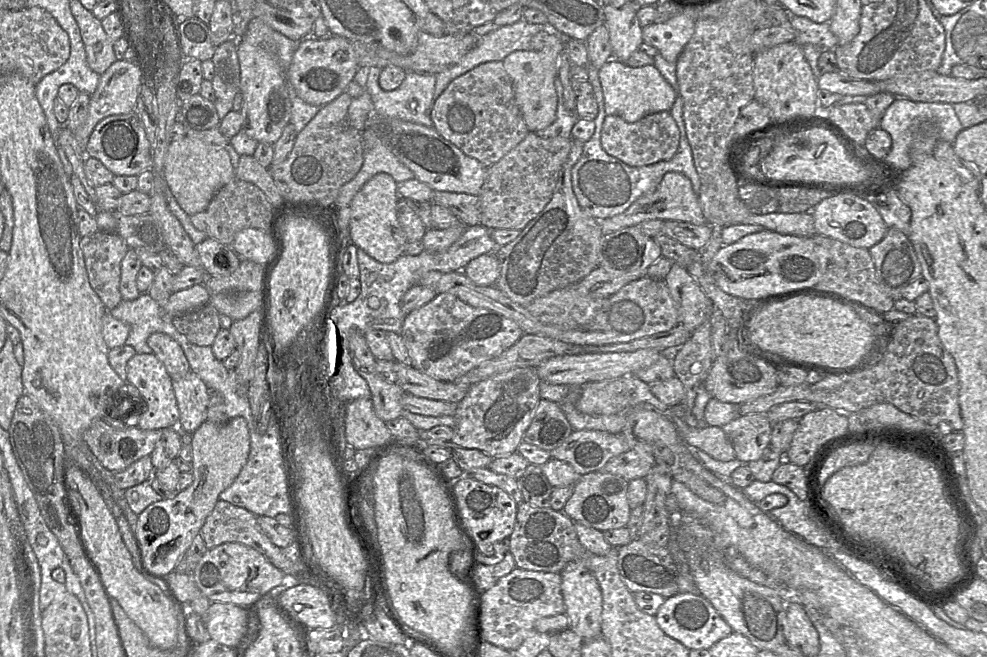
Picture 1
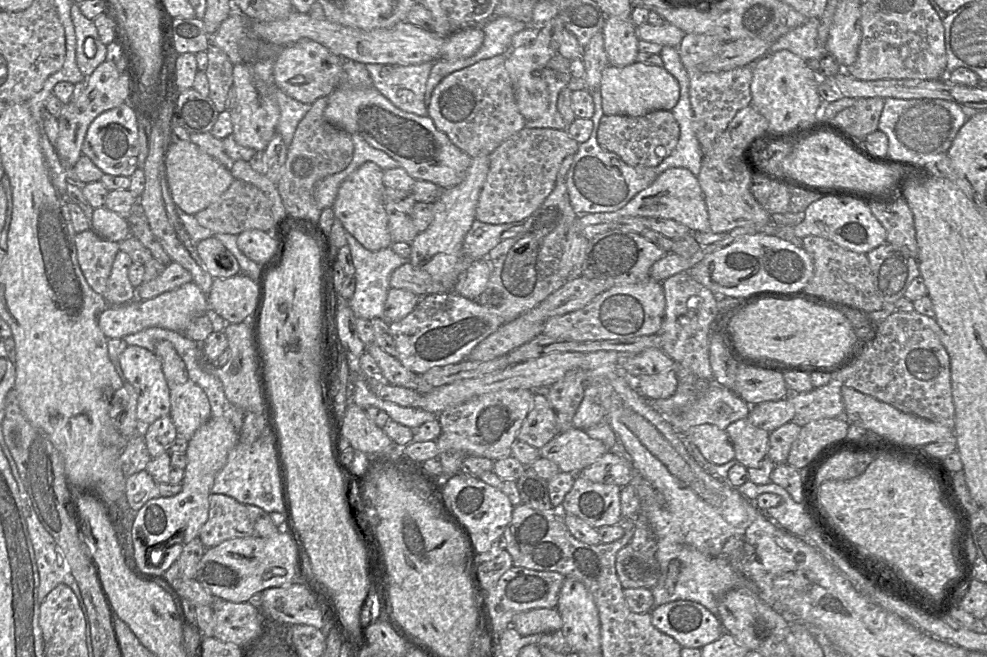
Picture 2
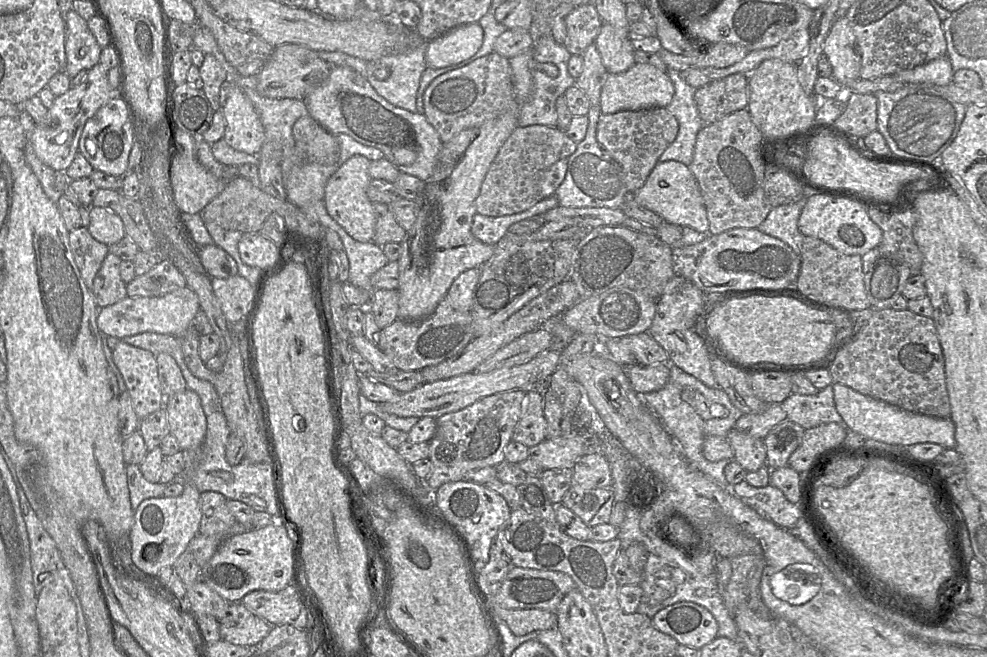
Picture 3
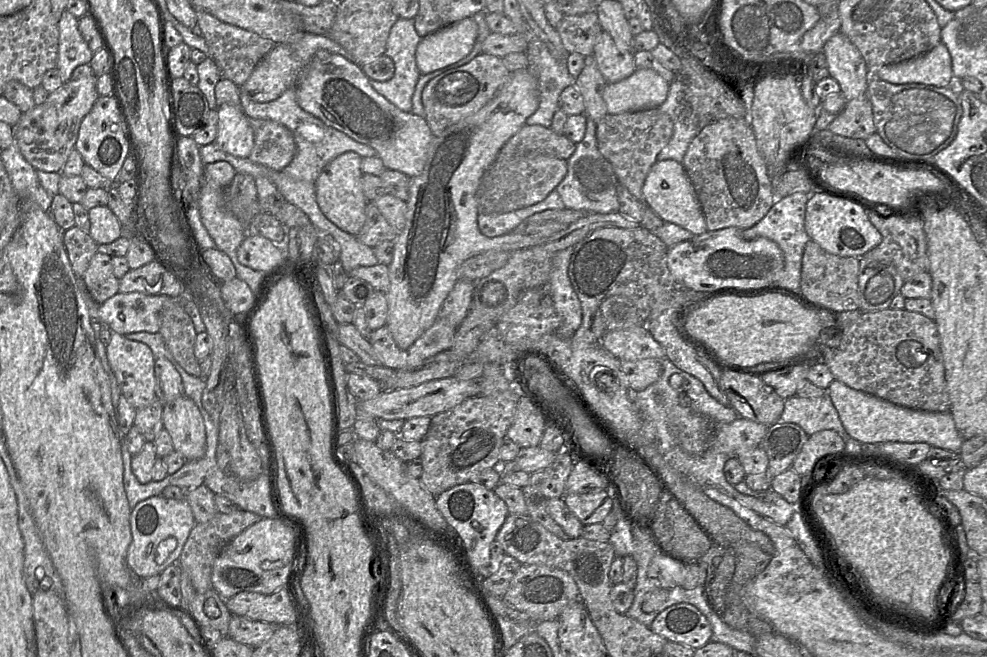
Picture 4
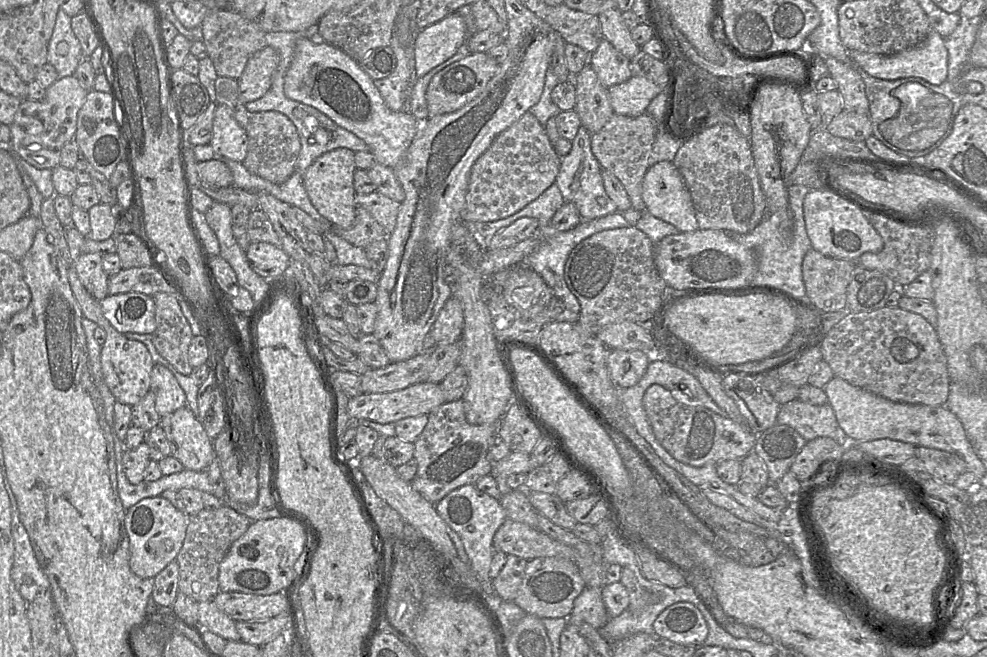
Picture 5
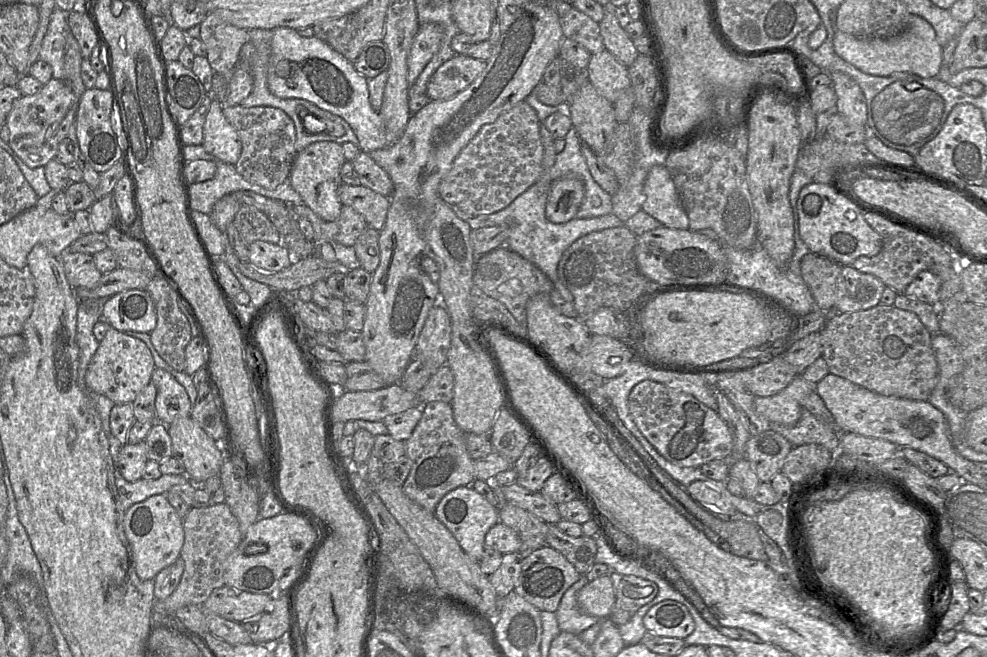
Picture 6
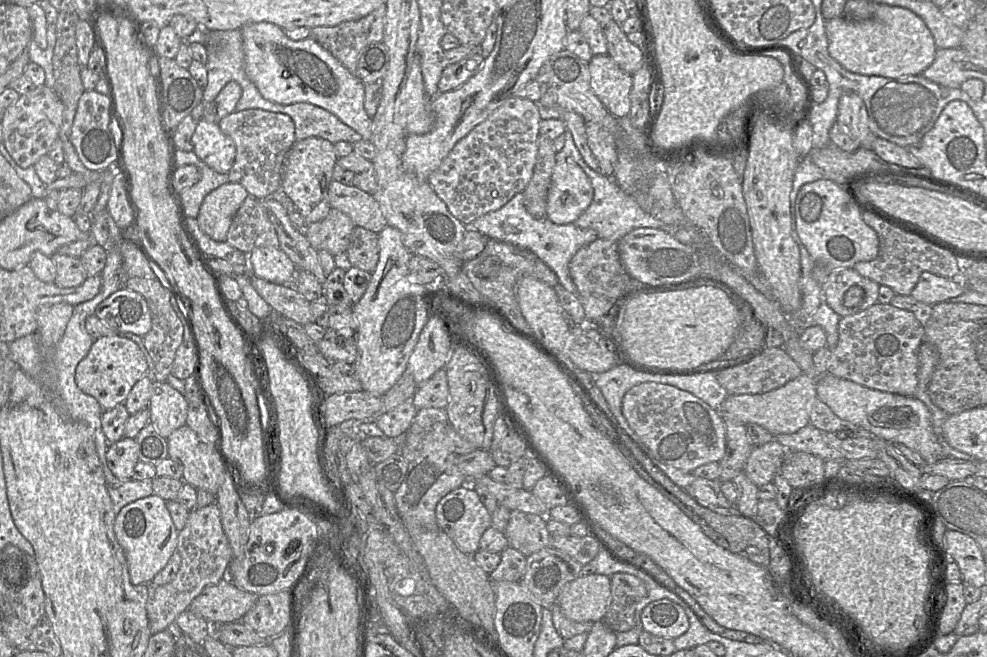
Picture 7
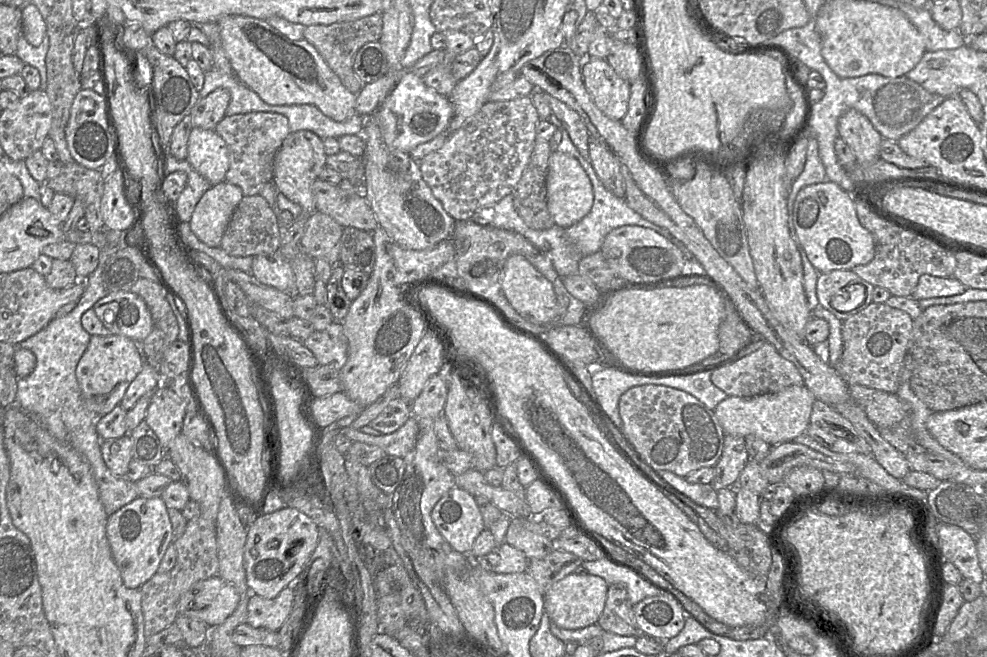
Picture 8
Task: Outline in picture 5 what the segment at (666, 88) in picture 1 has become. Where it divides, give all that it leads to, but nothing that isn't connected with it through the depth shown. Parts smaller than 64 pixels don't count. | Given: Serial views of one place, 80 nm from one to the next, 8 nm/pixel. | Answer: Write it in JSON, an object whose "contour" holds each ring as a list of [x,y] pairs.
{"contour":[[[632,76],[626,82],[608,88],[614,114],[627,117],[645,113],[651,101],[660,93],[658,85],[640,76]]]}

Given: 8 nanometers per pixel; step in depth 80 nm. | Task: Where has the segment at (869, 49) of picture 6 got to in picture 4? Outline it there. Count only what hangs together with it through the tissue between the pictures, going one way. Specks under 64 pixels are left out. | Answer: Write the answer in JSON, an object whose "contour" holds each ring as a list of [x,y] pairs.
{"contour":[[[941,42],[922,55],[884,65],[875,74],[893,84],[920,83],[946,87],[953,78],[952,58],[947,46]]]}

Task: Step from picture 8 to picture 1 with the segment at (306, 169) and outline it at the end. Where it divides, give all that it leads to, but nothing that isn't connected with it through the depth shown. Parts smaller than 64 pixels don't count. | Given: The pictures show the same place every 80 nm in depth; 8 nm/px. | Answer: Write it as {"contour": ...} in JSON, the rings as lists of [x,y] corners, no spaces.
{"contour":[[[384,172],[370,178],[350,203],[349,235],[358,248],[381,263],[392,263],[404,254],[408,240],[399,223],[397,202],[398,183]]]}

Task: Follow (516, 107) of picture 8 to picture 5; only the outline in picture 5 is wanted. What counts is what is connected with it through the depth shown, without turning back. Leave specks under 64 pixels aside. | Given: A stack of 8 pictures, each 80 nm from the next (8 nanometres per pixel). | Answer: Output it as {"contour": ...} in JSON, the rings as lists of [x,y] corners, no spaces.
{"contour":[[[525,112],[509,128],[501,132],[489,148],[477,159],[471,168],[466,205],[462,212],[462,222],[490,222],[513,215],[537,199],[555,181],[560,169],[561,158],[551,145],[544,126],[530,112]]]}

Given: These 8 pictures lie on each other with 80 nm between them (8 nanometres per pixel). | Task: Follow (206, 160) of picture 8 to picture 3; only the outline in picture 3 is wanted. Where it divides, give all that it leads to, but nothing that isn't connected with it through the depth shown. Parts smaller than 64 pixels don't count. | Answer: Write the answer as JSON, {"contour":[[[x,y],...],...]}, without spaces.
{"contour":[[[234,85],[222,107],[226,127],[223,139],[235,150],[259,155],[265,141],[265,129],[252,102]]]}

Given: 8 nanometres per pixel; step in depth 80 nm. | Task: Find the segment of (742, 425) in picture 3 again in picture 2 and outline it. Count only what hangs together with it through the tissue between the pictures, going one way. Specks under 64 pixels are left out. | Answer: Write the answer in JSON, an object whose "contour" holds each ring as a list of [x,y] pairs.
{"contour":[[[789,399],[765,402],[750,407],[747,419],[769,433],[795,419],[795,408]]]}

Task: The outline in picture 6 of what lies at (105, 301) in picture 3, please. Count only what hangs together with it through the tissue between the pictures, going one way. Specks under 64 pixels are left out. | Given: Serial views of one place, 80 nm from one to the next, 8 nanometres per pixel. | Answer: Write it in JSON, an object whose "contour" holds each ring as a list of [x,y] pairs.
{"contour":[[[65,251],[58,258],[72,288],[92,289],[98,284],[102,274],[96,268],[93,256]]]}

